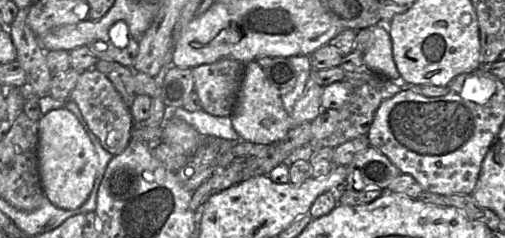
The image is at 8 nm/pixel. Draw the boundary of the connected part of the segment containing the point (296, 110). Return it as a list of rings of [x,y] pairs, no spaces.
[[[312,67],[304,91],[290,114],[291,127],[305,122],[312,123],[322,111],[321,97],[325,86],[321,86],[316,82],[316,72]]]

